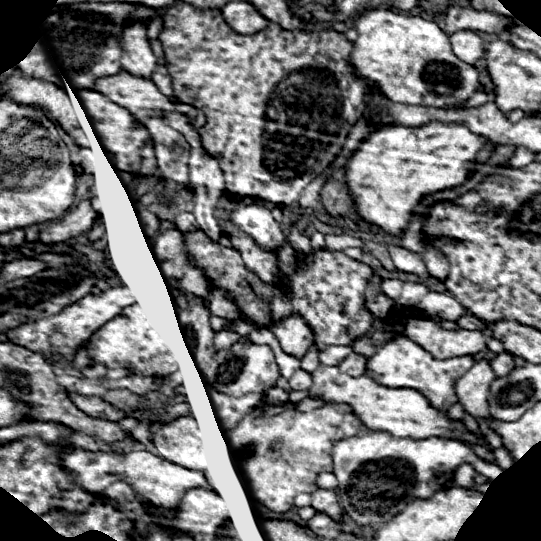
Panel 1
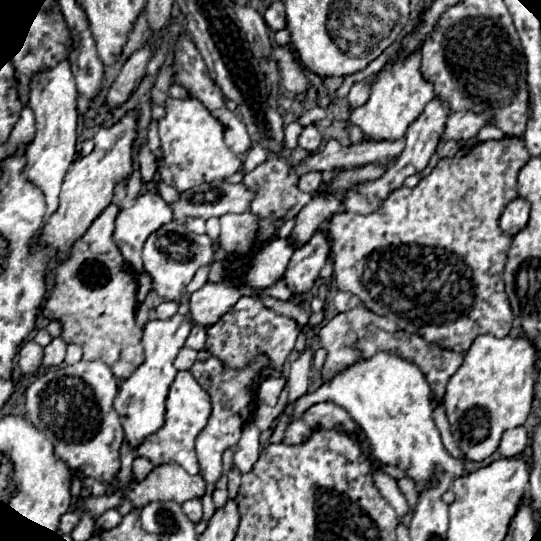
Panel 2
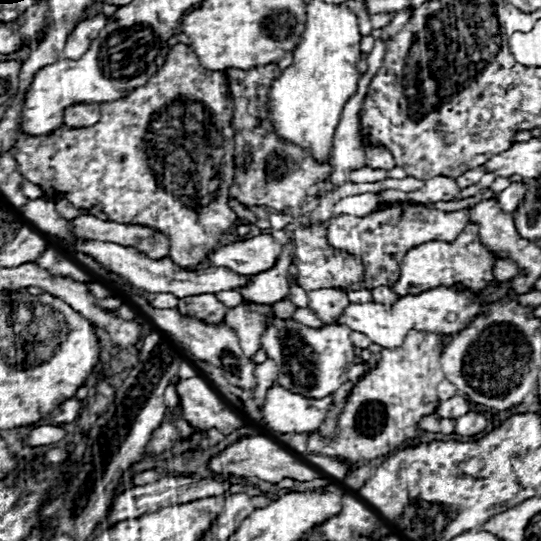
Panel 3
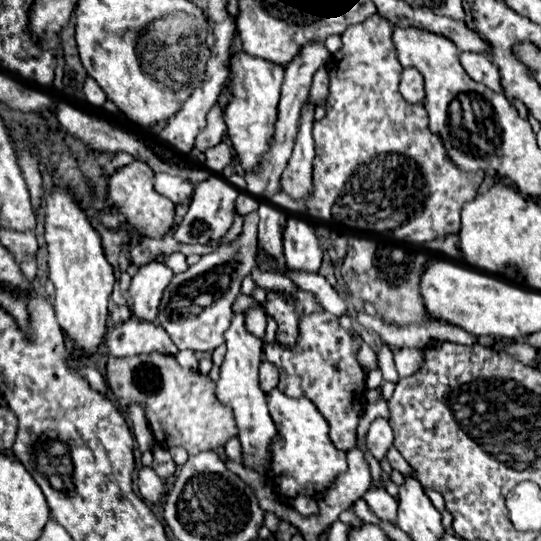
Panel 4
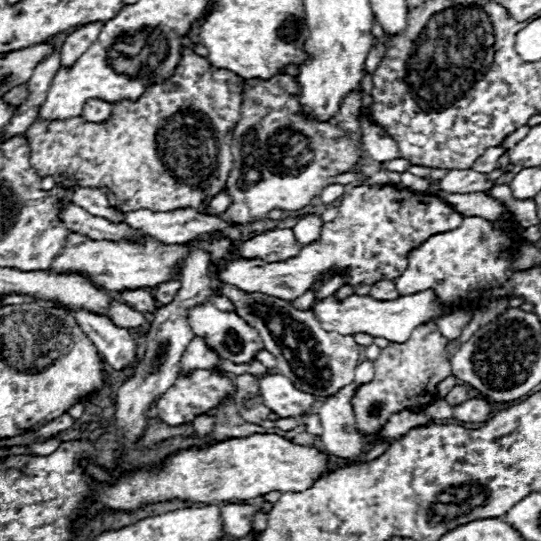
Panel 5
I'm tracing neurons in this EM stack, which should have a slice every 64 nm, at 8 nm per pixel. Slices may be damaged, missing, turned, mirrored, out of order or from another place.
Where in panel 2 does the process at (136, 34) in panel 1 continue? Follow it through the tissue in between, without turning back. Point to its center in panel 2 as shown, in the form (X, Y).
(461, 125)

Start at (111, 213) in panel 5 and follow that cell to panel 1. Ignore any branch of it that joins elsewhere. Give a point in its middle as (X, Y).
(160, 78)

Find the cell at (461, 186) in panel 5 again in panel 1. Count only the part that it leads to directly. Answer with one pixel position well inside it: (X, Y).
(445, 308)

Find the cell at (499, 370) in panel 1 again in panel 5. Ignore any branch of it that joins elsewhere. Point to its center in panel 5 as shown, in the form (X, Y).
(530, 181)

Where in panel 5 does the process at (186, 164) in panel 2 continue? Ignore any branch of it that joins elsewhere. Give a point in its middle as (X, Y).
(193, 395)

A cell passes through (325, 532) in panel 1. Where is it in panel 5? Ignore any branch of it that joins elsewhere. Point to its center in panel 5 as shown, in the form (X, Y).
(474, 411)

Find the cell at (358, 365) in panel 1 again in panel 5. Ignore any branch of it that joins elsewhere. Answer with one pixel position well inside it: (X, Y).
(386, 291)

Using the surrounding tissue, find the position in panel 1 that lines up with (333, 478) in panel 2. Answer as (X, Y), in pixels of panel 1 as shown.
(483, 228)

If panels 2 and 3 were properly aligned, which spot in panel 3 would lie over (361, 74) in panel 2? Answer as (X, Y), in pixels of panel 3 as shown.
(68, 299)

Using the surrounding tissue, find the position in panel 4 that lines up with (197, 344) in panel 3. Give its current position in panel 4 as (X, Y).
(205, 200)

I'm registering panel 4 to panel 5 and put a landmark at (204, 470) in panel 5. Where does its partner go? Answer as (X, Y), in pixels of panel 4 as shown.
(70, 212)

